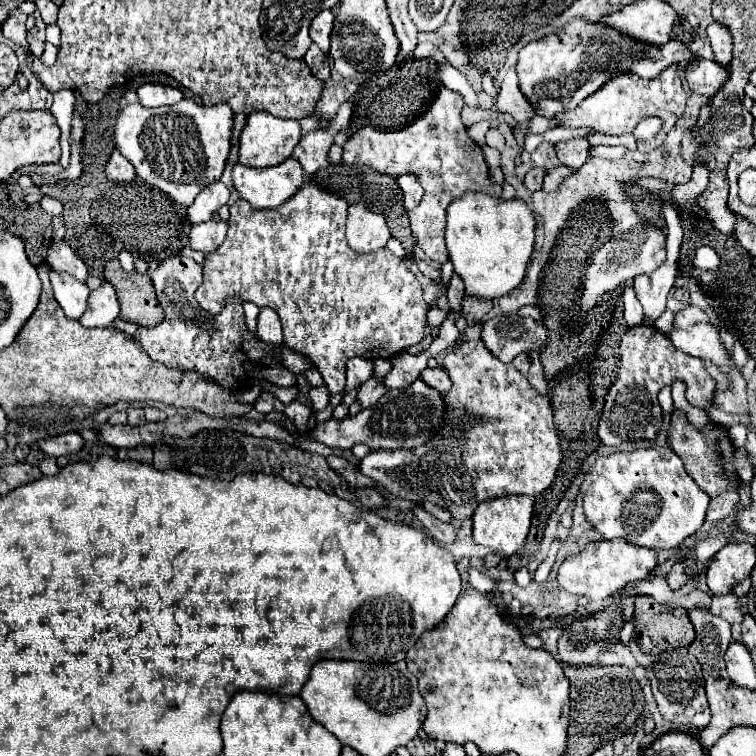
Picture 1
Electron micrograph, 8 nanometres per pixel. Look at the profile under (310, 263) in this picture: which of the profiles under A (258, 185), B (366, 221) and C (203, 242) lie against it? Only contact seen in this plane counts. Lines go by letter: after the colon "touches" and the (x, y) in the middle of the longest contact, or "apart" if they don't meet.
A: touches (276, 207)
B: touches (349, 244)
C: touches (221, 242)

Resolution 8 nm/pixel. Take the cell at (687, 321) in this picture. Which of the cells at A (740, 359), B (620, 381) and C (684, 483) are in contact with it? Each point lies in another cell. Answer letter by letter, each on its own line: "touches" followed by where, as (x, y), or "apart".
A: touches (733, 361)
B: touches (684, 351)
C: apart

